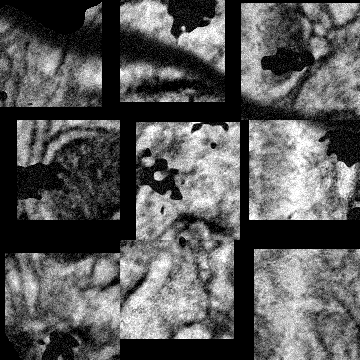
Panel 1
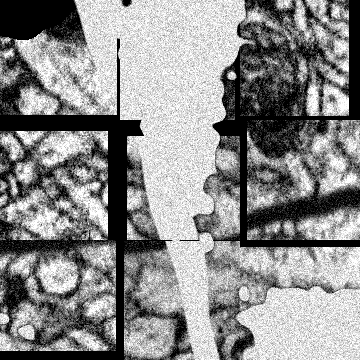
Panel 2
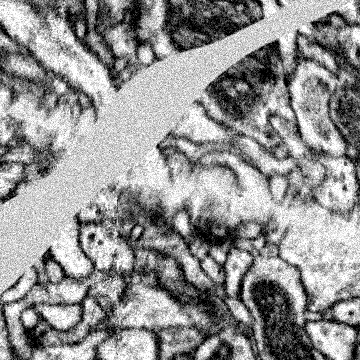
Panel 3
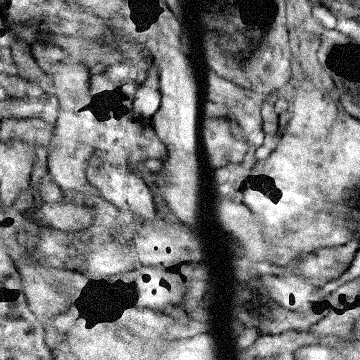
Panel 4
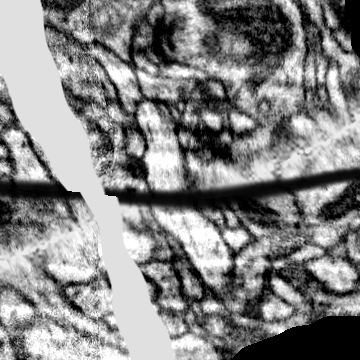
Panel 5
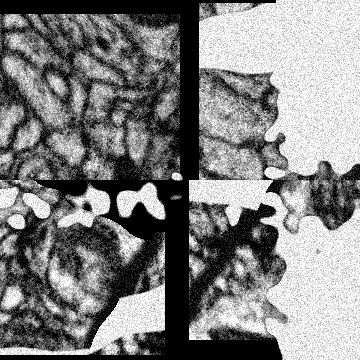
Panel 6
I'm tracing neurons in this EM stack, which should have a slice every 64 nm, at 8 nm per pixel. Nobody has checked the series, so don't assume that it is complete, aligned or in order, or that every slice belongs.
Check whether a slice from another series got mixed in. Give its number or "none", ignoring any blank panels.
none

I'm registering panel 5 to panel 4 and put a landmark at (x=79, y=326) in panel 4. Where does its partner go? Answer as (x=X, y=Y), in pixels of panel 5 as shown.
(x=43, y=337)

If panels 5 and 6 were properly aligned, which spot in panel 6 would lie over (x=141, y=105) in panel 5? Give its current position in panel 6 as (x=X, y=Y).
(x=163, y=122)

